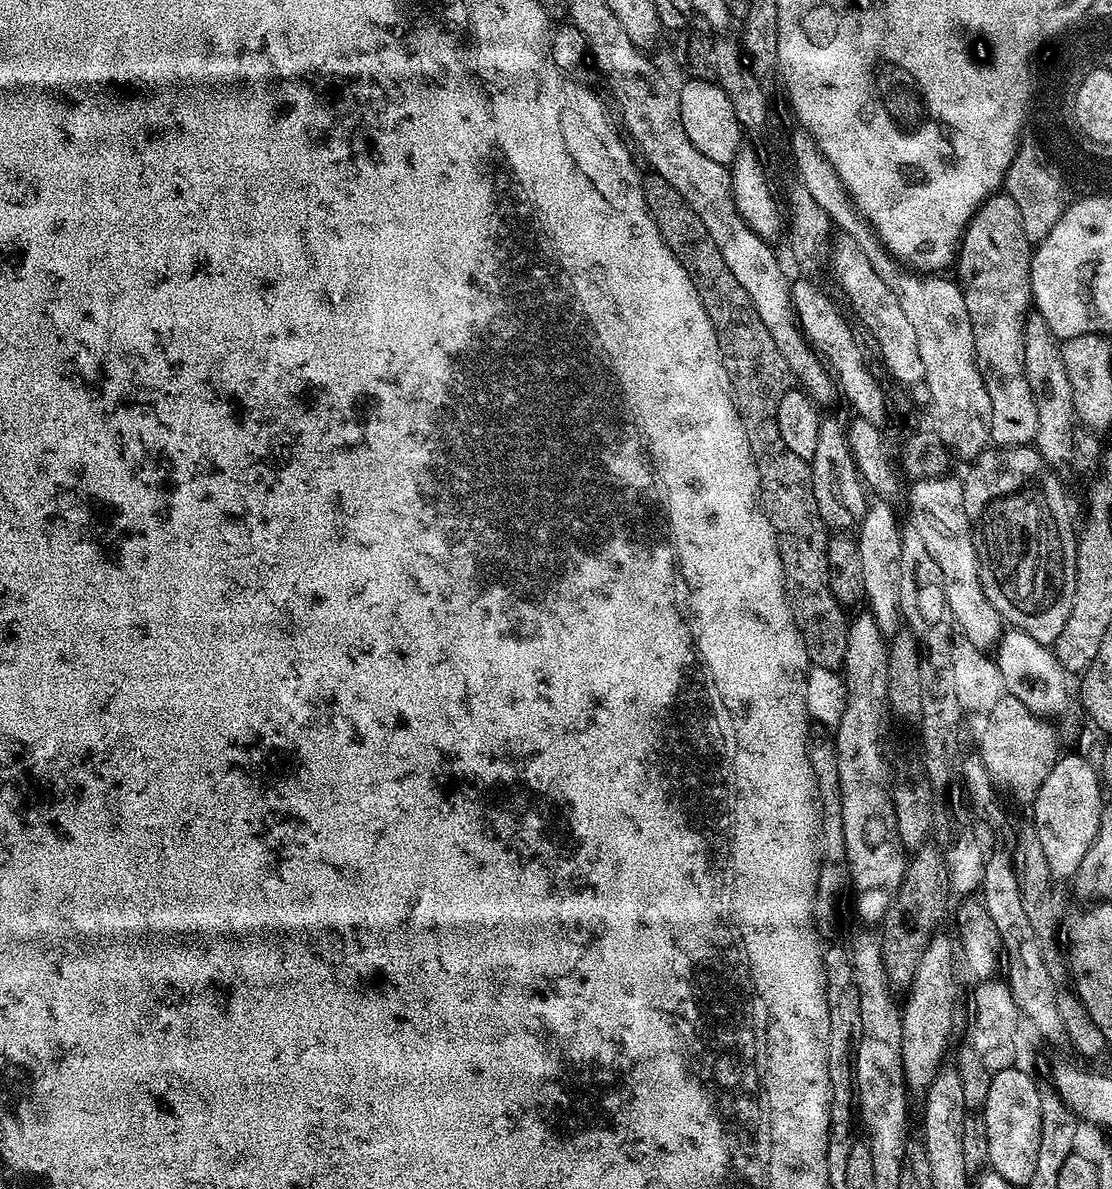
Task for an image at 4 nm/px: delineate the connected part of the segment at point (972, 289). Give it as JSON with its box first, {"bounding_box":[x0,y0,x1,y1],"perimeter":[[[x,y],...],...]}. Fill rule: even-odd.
{"bounding_box":[954,190,1038,448],"perimeter":[[[1000,190],[972,215],[954,264],[960,271],[958,283],[964,291],[966,314],[970,314],[976,368],[986,386],[986,394],[990,394],[990,440],[1001,448],[1031,445],[1038,434],[1038,406],[1024,373],[1024,318],[1033,303],[1033,251],[1026,230],[1022,230],[1022,214],[1018,214],[1014,198]]]}

